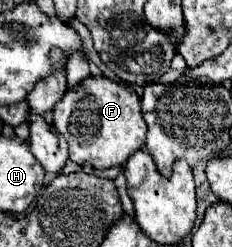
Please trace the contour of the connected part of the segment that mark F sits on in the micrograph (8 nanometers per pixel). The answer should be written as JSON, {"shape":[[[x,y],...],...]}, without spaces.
{"shape":[[[88,74],[80,84],[64,92],[64,100],[54,108],[54,128],[68,140],[70,160],[76,164],[90,164],[94,168],[122,166],[130,154],[142,150],[146,142],[146,124],[140,110],[138,94],[124,82],[114,82],[106,76]]]}

